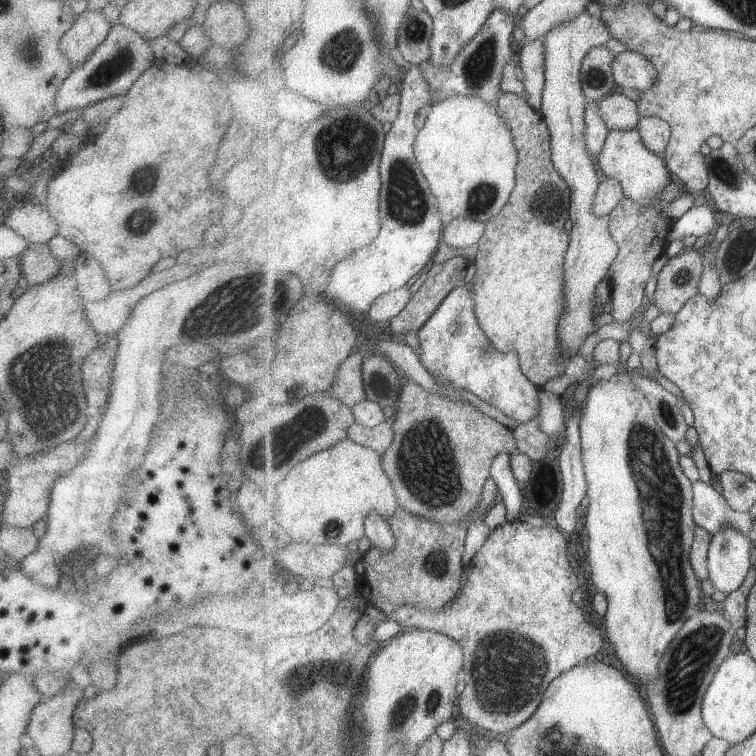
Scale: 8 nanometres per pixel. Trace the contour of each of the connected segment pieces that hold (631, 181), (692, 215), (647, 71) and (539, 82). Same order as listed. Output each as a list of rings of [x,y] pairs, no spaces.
[[[638,128],[633,130],[611,130],[603,146],[601,155],[598,156],[598,165],[602,176],[621,180],[625,197],[641,204],[641,208],[653,206],[661,194],[669,189],[673,175],[667,169],[667,164],[662,155],[655,154],[644,142]]]
[[[708,204],[692,206],[684,215],[673,221],[673,228],[667,236],[667,244],[691,234],[696,237],[712,234],[720,222]]]
[[[635,51],[619,53],[613,62],[613,74],[617,84],[623,88],[633,88],[647,92],[657,82],[657,68],[643,54]]]
[[[538,38],[520,47],[520,68],[524,73],[522,80],[526,88],[526,100],[535,111],[542,108],[545,83],[545,38]]]

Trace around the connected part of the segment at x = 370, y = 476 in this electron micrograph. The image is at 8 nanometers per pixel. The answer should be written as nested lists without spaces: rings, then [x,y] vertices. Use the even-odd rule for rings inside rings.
[[[351,438],[341,440],[339,444],[318,452],[307,458],[305,462],[294,466],[287,474],[287,478],[280,482],[274,491],[277,497],[278,515],[275,517],[275,525],[270,534],[281,536],[279,530],[283,526],[291,534],[291,540],[299,543],[348,546],[353,540],[358,542],[366,536],[366,518],[372,512],[381,514],[389,522],[399,508],[393,484],[383,466],[382,455]]]

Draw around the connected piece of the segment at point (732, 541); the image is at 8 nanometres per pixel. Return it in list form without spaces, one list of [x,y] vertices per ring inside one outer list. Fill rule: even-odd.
[[[735,528],[712,535],[709,556],[710,580],[715,590],[731,594],[747,580],[751,570],[751,540]]]

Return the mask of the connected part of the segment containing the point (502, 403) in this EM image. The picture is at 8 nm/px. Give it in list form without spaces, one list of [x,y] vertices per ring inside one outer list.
[[[470,284],[450,292],[429,322],[417,330],[419,360],[438,380],[445,380],[453,388],[471,392],[517,424],[539,416],[540,388],[523,372],[517,351],[499,352],[479,326],[475,314],[475,298]]]

